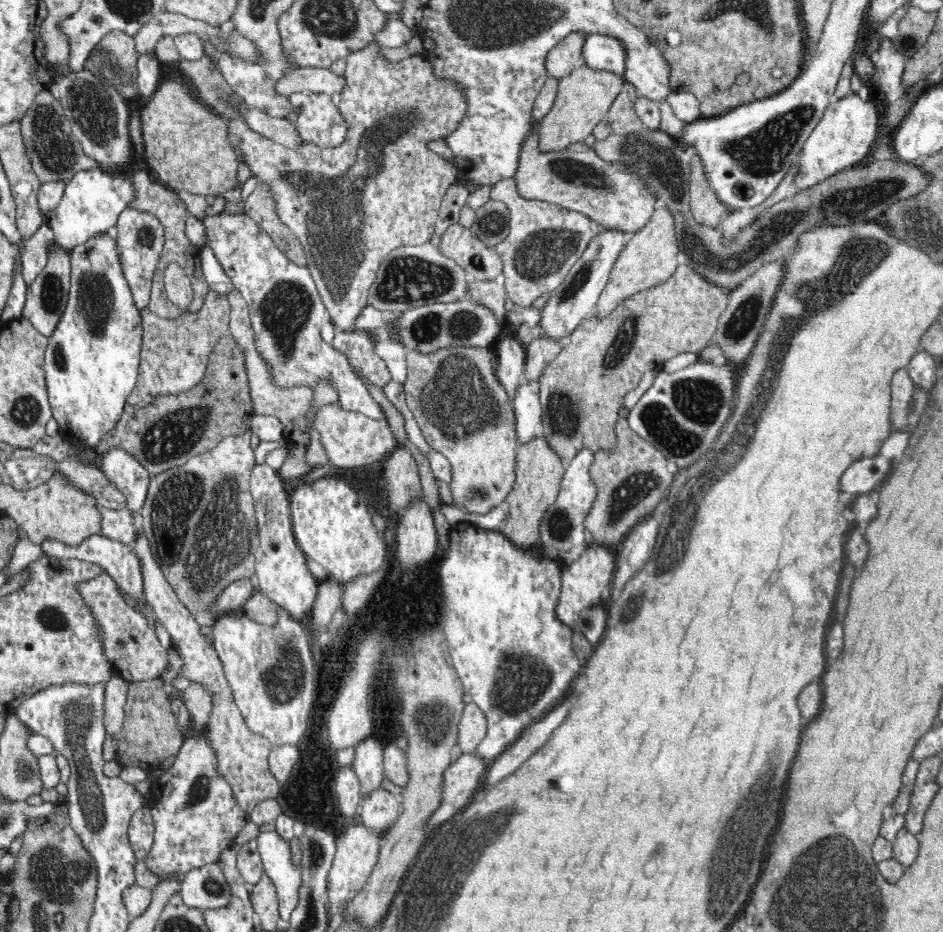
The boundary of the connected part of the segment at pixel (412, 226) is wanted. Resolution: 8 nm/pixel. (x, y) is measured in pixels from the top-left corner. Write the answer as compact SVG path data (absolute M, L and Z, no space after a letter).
M378 41L368 43L361 51L349 54L346 58L346 86L336 102L347 121L349 132L346 140L336 148L320 148L304 140L298 148L286 148L251 130L240 119L226 120L229 126L226 139L236 151L238 163L241 148L251 168L251 175L255 174L259 181L258 185L266 184L270 189L278 217L302 242L307 267L326 307L327 317L339 329L338 334L357 331L354 319L367 304L373 272L378 270L386 254L400 246L430 243L439 218L440 202L452 184L460 183L457 180L458 169L454 169L456 166L428 150L426 142L444 140L460 127L468 112L464 87L456 81L444 81L436 77L432 71L434 65L430 65L430 62L412 61L411 58L390 61L380 53L378 46L381 46Z

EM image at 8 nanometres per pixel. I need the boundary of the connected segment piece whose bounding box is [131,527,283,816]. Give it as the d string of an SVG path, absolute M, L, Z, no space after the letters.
M138 528L137 539L131 545L132 550L139 556L142 576L143 594L148 605L153 610L153 614L163 624L164 628L170 633L173 647L180 653L180 658L184 661L184 668L178 677L187 678L190 682L200 682L205 686L212 698L212 708L209 714L207 725L204 726L204 733L208 737L210 747L216 751L218 759L218 773L224 775L228 781L238 805L251 815L260 802L268 798L278 798L282 789L282 784L274 778L268 767L268 756L272 745L269 741L254 734L244 722L241 710L233 698L233 691L229 687L223 671L223 664L214 649L212 642L205 638L201 633L200 627L192 613L182 605L178 595L166 580L160 566L156 563L150 541L146 540L144 533Z

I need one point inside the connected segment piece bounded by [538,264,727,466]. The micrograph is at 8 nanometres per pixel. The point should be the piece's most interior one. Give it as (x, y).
(582, 390)

